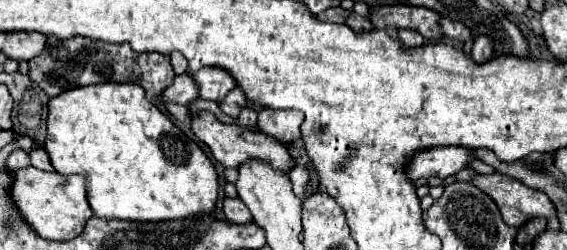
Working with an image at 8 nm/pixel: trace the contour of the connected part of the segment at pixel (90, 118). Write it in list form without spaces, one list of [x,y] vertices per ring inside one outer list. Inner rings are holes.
[[[93,84],[93,86],[81,86],[81,88],[71,88],[65,90],[63,94],[55,96],[49,100],[49,114],[47,114],[47,136],[45,136],[45,152],[53,164],[53,168],[59,174],[81,174],[87,180],[87,198],[91,204],[91,210],[99,218],[119,218],[119,220],[135,220],[135,222],[153,222],[153,220],[165,220],[165,218],[189,218],[199,212],[213,212],[215,202],[217,202],[217,172],[211,164],[211,160],[205,156],[205,152],[189,140],[155,104],[151,104],[145,98],[145,90],[139,84]]]

